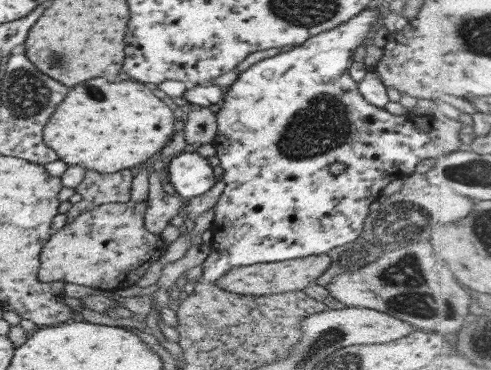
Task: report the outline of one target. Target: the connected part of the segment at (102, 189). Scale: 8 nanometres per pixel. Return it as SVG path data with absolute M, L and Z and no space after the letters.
M128 168L111 174L86 170L85 178L76 188L76 192L81 194L82 199L73 203L65 215L68 218L76 219L80 214L91 210L93 207L98 207L102 202L128 199L132 189L133 176L133 172Z

